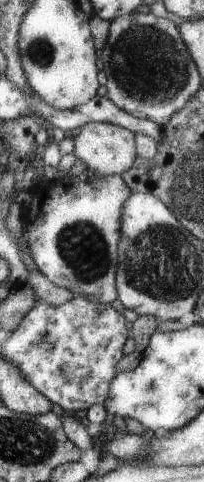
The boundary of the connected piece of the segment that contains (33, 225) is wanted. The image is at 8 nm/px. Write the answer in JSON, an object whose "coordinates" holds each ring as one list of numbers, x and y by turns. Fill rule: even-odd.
{"coordinates":[[60,174,51,182,40,179,27,193,29,201,22,206,21,221,24,229,26,228,25,240,39,273,55,286,68,290,73,296,101,304,110,304,117,299,115,267,117,243,120,239,120,216,122,204,131,194,124,180,119,175,99,175,89,181,84,176]]}

